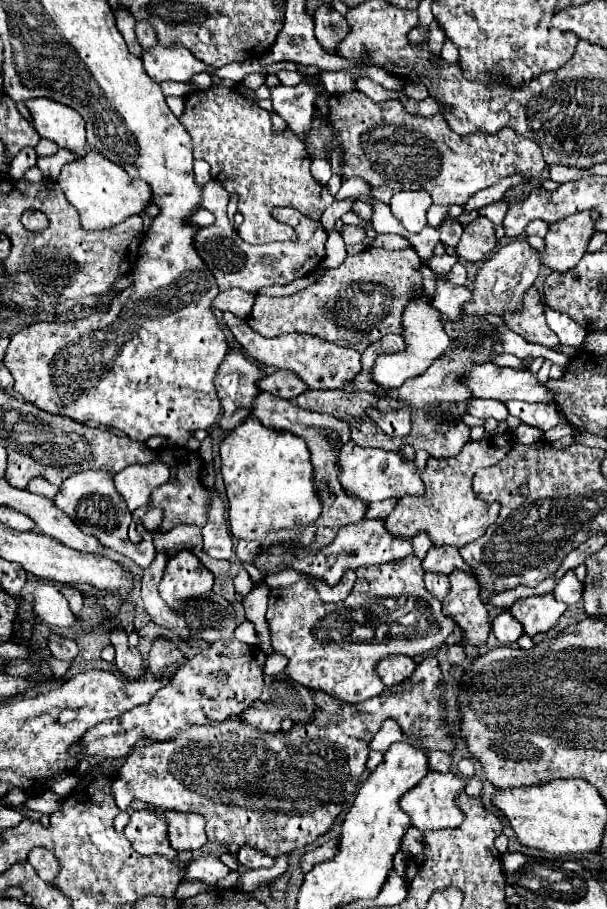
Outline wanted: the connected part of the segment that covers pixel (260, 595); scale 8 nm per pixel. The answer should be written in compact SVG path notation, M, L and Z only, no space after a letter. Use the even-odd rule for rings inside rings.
M265 578L259 580L251 594L243 600L245 612L247 612L247 620L255 624L255 630L259 634L259 650L265 654L271 654L271 642L269 642L269 628L265 624L265 610L267 610L267 596L269 596L269 586L265 584Z

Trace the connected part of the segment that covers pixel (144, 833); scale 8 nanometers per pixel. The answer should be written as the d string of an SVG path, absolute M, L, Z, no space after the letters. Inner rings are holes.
M151 810L133 812L125 826L125 836L139 854L167 854L171 860L177 858L167 844L167 822Z

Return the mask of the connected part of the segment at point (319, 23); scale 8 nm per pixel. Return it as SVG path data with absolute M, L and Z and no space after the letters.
M323 4L315 10L313 20L315 20L315 36L319 44L331 54L331 48L335 48L335 44L339 44L343 36L347 36L349 24L345 16L333 10L331 4Z

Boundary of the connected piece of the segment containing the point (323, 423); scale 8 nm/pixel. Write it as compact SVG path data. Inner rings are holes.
M261 392L253 400L251 416L259 418L263 422L263 426L267 426L267 428L293 432L295 436L301 436L307 442L309 452L311 452L311 464L313 464L313 470L315 470L313 480L317 484L323 510L321 510L319 518L315 522L311 522L309 526L305 526L305 528L275 530L275 532L271 530L261 540L253 540L253 542L239 540L235 554L239 556L241 562L251 564L251 560L255 556L259 556L259 552L263 548L269 548L271 544L279 544L279 542L299 542L299 544L303 544L305 548L311 548L311 550L321 548L323 544L331 544L331 540L335 538L335 532L343 524L353 524L353 522L363 520L363 512L367 510L367 504L359 504L359 500L351 500L349 496L345 496L343 488L339 488L339 480L337 480L337 472L335 472L335 448L339 448L339 444L345 444L351 438L351 430L349 430L347 422L343 422L343 420L339 420L335 416L329 416L329 414L319 414L319 412L299 408L293 400L283 400L283 398L277 398L277 396L269 394L269 392Z

